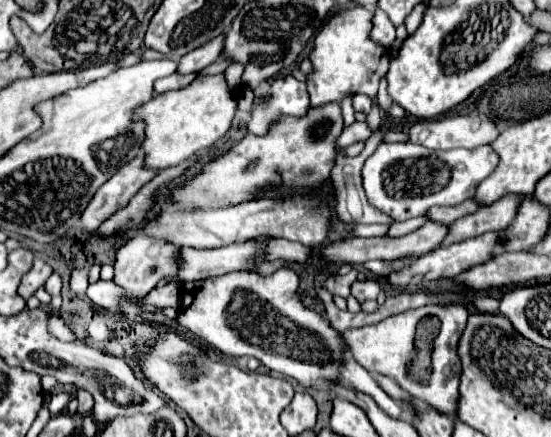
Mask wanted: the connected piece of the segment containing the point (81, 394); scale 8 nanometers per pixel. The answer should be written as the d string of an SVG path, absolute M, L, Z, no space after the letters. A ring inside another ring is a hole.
M77 390L77 400L79 400L77 416L81 418L83 414L91 412L91 408L93 408L93 398L91 398L91 394L89 394L89 392L85 392L85 390Z

